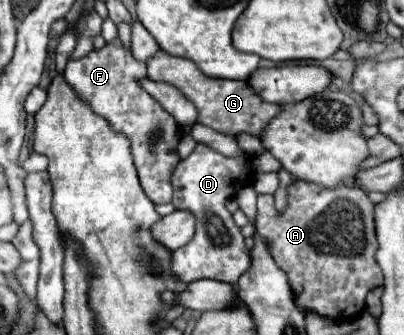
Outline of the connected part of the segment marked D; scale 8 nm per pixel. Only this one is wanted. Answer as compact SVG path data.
M198 144L194 148L194 152L186 158L180 160L176 166L176 172L172 174L172 186L174 186L174 200L172 204L176 206L176 210L190 210L196 216L196 234L190 240L190 244L186 244L184 248L174 250L174 258L172 258L172 270L174 274L184 280L184 282L194 282L200 278L212 278L212 280L220 280L220 282L228 282L228 284L236 284L236 280L250 268L252 258L250 258L250 250L244 244L244 236L240 232L240 228L234 224L232 214L224 208L226 198L230 198L232 194L236 194L240 188L244 188L252 178L252 164L248 156L240 156L240 158L228 158L218 154L216 150Z

